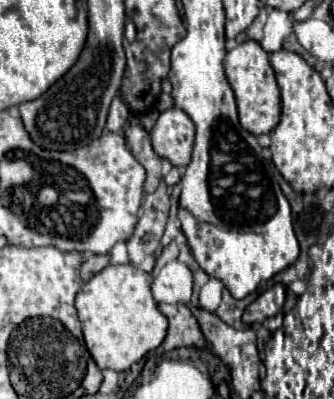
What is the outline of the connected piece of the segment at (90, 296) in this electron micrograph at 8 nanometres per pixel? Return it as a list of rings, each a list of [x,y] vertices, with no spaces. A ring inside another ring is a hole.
[[[130,263],[108,265],[76,293],[76,311],[82,323],[84,343],[100,369],[128,371],[132,363],[162,345],[168,319],[158,311],[150,283],[152,275]]]

